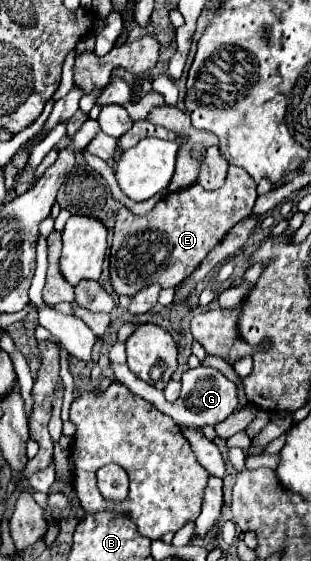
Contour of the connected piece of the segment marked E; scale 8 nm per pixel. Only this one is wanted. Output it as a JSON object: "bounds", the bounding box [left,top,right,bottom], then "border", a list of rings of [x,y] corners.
{"bounds":[110,165,257,297],"border":[[[230,165],[226,183],[216,191],[206,191],[198,183],[180,191],[172,191],[162,197],[156,207],[148,215],[134,215],[130,209],[122,207],[116,215],[114,225],[114,239],[110,247],[110,281],[112,289],[118,295],[132,297],[140,289],[158,283],[160,287],[178,287],[210,253],[210,249],[222,241],[222,237],[242,219],[246,219],[257,200],[257,185],[248,177],[248,173],[241,167]]]}

